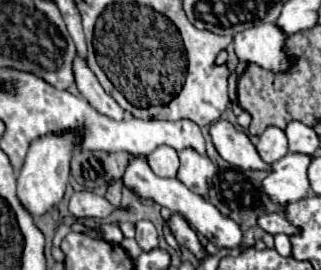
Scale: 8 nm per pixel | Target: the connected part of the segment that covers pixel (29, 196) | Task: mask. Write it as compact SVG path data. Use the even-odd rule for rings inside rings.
M48 134L32 142L22 172L18 176L18 200L34 218L44 216L64 198L64 190L70 180L70 158L76 142L78 142L76 134L62 134L62 136Z

